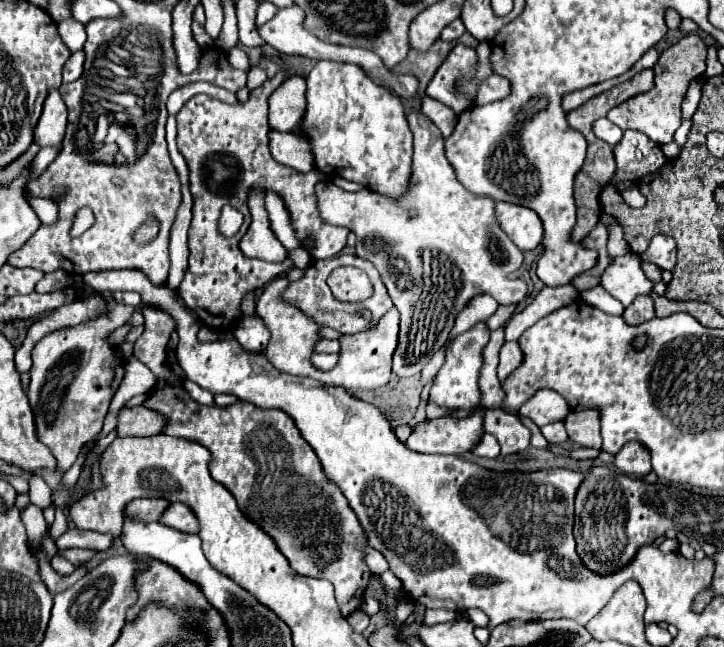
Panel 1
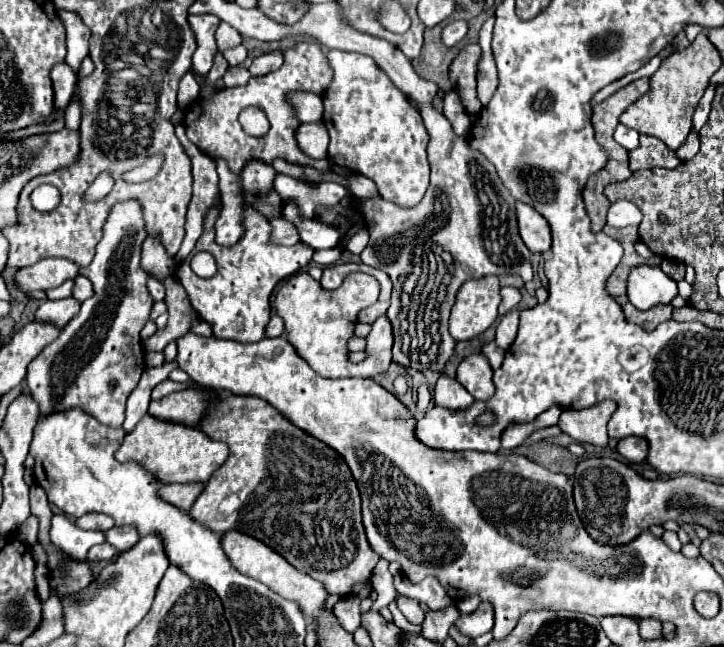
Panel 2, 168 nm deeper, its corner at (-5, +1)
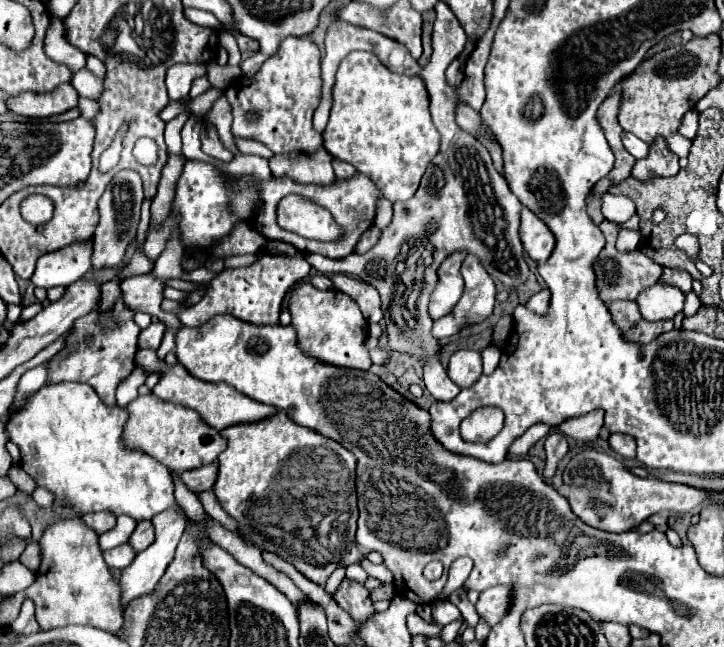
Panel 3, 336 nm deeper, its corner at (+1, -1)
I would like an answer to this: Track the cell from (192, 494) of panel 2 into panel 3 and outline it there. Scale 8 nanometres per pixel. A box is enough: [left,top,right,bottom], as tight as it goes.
[180,462,218,494]

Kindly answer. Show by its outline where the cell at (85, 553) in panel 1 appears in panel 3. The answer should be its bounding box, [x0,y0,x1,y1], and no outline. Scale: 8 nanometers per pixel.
[104,544,136,568]

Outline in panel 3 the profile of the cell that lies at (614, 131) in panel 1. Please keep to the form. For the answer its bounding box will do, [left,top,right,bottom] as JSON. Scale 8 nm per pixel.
[622,132,648,158]

